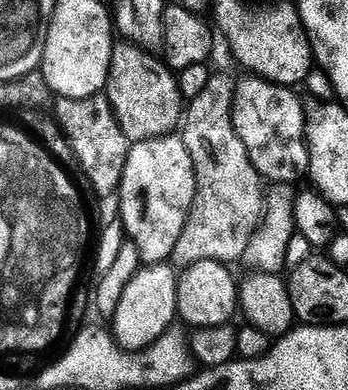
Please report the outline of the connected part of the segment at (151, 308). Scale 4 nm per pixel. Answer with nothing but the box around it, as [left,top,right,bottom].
[109,263,177,352]

